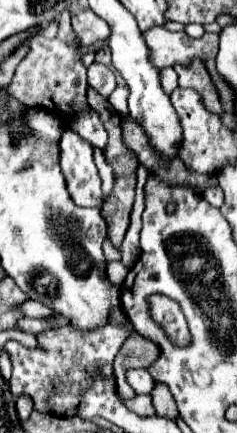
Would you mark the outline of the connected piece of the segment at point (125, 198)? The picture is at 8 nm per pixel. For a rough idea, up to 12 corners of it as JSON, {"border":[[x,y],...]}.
{"border":[[88,89],[88,103],[108,131],[106,163],[114,189],[100,213],[120,249],[130,223],[136,155],[122,141],[120,115]]}

